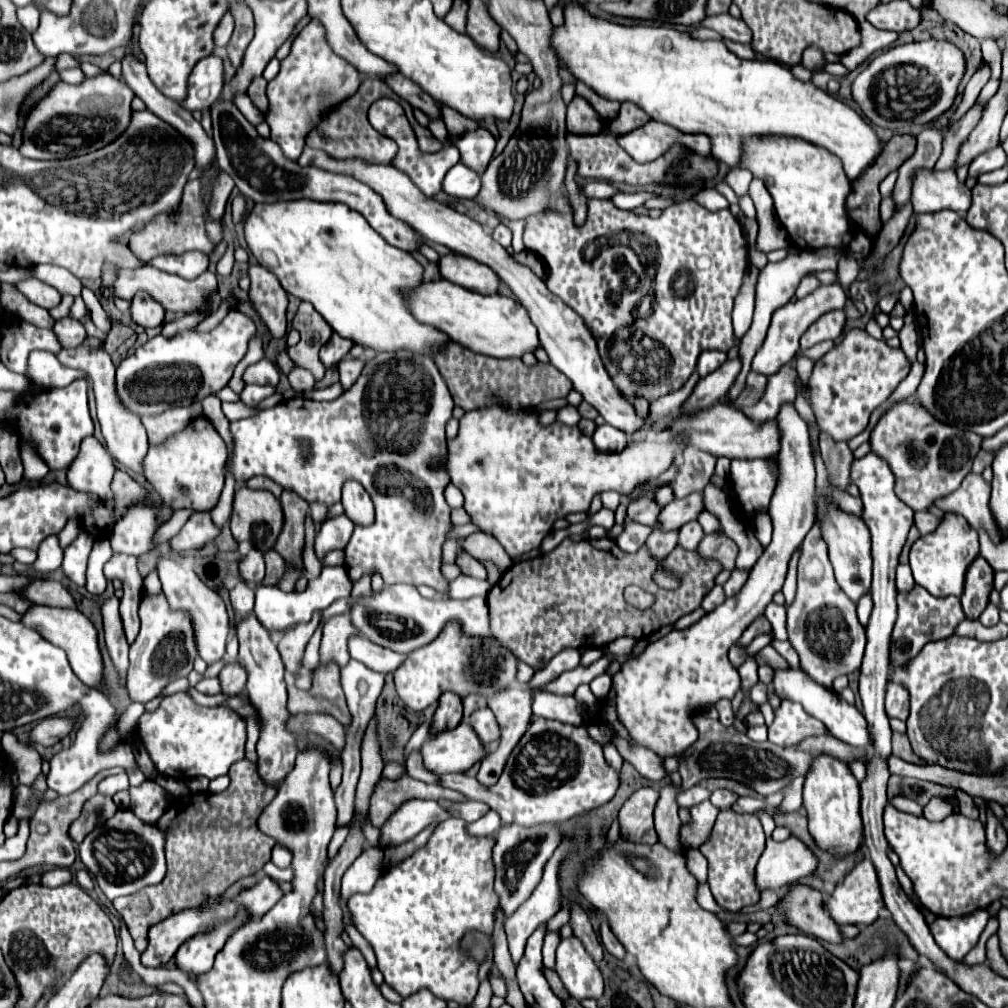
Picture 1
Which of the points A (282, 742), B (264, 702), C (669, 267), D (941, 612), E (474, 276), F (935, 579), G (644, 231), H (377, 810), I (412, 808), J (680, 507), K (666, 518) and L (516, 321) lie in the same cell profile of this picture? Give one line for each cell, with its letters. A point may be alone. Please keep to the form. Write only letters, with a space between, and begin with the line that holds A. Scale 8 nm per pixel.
A B
C G
D
E
F
H
I
J K
L

